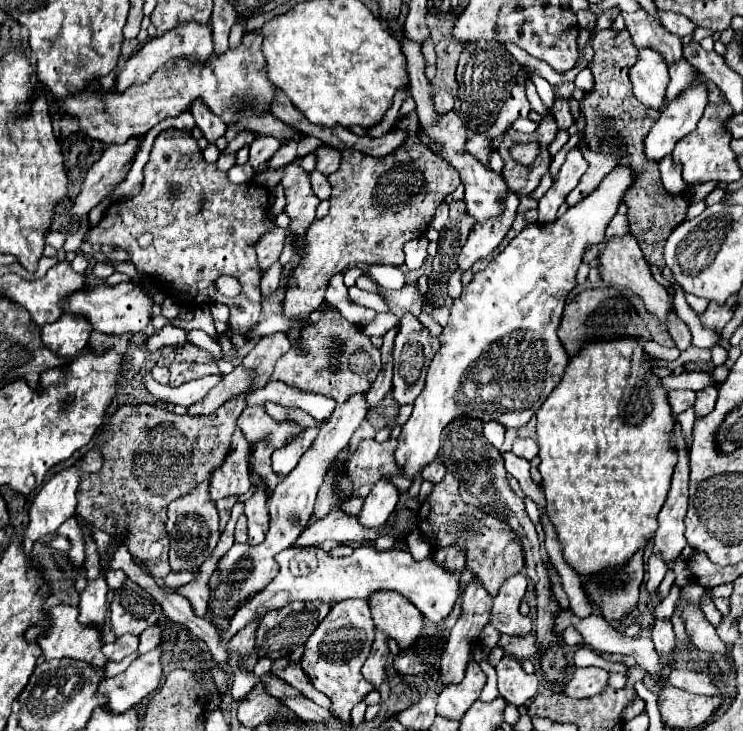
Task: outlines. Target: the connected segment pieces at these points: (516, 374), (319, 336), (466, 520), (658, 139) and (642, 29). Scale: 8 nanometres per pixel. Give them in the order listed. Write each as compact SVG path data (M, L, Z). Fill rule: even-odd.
M614 168L588 198L568 208L568 212L554 224L528 224L498 256L494 256L484 272L472 278L462 296L454 300L450 322L440 334L440 350L428 368L426 386L416 398L414 410L398 436L394 458L402 476L416 480L416 476L422 474L422 470L438 456L440 434L454 418L472 416L482 422L496 420L506 428L520 428L528 424L550 392L560 384L568 366L568 354L556 336L556 328L564 312L566 296L576 286L576 272L582 264L584 252L604 240L604 230L616 214L630 182L630 168Z
M330 310L330 312L324 314L324 318L318 324L306 326L300 332L298 346L292 346L284 356L278 358L278 362L274 366L274 372L270 374L270 380L292 384L296 388L302 388L304 392L322 394L322 396L334 398L336 404L344 404L350 396L368 392L372 382L380 374L380 370L382 370L380 350L370 344L370 338L360 334L358 326L350 324L336 310ZM332 336L340 336L342 340L346 340L340 368L334 374L330 370L326 370L326 358L328 358L326 350L330 350L330 338Z
M448 472L444 480L434 486L434 492L428 496L426 508L428 508L426 516L418 522L418 530L422 532L426 542L434 550L448 546L460 548L466 556L466 568L476 576L478 584L482 584L490 596L496 596L500 584L508 576L518 574L526 568L522 536L514 532L514 528L510 528L506 520L502 522L500 518L484 514L472 508L470 504L462 502L458 494L458 480L452 472Z
M696 72L694 82L692 82L686 90L682 90L674 100L670 100L670 102L666 104L666 108L662 110L658 122L656 122L656 124L652 126L652 130L648 132L648 136L646 136L646 140L644 140L646 156L648 156L650 160L662 160L666 154L670 154L672 148L674 148L674 144L676 144L682 136L690 134L690 132L696 128L696 122L700 120L706 104L708 104L708 84L706 84L704 76L702 76L700 72Z
M638 10L634 14L622 12L626 20L626 30L632 36L632 42L638 50L650 48L656 50L662 58L666 58L666 64L672 66L678 60L682 60L682 42L676 34L670 34L666 28L658 26L644 10Z

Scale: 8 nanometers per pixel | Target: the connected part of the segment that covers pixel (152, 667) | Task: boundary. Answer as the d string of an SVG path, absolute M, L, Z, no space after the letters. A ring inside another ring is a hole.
M154 648L144 656L138 656L126 672L104 678L98 684L98 696L106 696L106 708L114 714L122 714L152 694L162 676L160 650Z

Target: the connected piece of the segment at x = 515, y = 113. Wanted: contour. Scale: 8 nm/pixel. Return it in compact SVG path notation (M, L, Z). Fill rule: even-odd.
M514 86L510 98L506 100L504 108L500 110L496 122L486 130L488 138L498 138L504 134L504 130L516 120L516 118L528 118L528 98L524 94L522 86Z

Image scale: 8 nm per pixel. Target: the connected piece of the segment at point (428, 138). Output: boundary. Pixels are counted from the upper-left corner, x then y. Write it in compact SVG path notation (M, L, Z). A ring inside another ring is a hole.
M402 24L398 26L398 34L396 40L402 44L402 52L408 60L408 80L410 80L410 92L412 98L416 100L416 114L418 114L418 138L424 146L428 146L436 156L440 156L442 160L446 160L458 174L460 180L466 188L464 194L464 202L466 202L466 210L468 216L472 216L476 222L486 222L486 220L496 220L498 216L502 216L502 196L506 196L506 192L510 192L504 176L500 172L490 170L488 164L480 162L476 156L466 152L466 122L460 118L460 114L451 110L447 114L438 114L434 110L434 102L432 102L432 84L428 82L428 78L424 76L424 56L420 52L420 44L418 42L410 42L402 36Z

